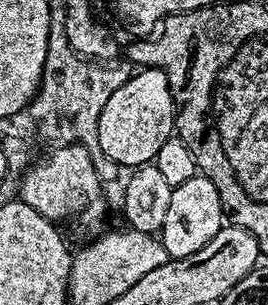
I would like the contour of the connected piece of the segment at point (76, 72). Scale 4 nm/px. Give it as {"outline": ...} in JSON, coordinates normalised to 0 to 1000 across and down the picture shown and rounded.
{"outline":[[[198,69],[187,85],[183,131],[172,148],[168,190],[157,200],[149,262],[131,295],[119,331],[104,348],[104,377],[119,397],[134,400],[138,420],[175,446],[190,466],[261,472],[287,466],[332,498],[332,525],[347,538],[351,561],[377,600],[425,593],[448,551],[410,515],[388,508],[373,485],[366,446],[369,387],[366,370],[381,361],[381,344],[396,338],[396,321],[429,295],[451,269],[474,269],[489,249],[493,230],[481,213],[410,216],[425,210],[369,210],[362,200],[332,190],[310,190],[306,180],[280,174],[276,161],[250,138],[243,82],[228,69]]]}

